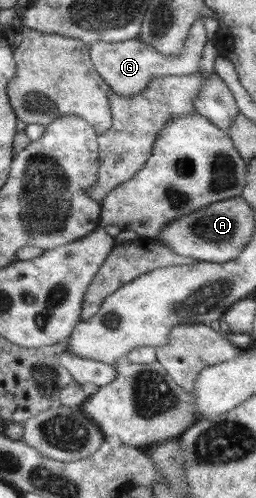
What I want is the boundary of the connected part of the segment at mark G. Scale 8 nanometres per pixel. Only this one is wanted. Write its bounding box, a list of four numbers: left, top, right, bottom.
[89,18,207,97]

